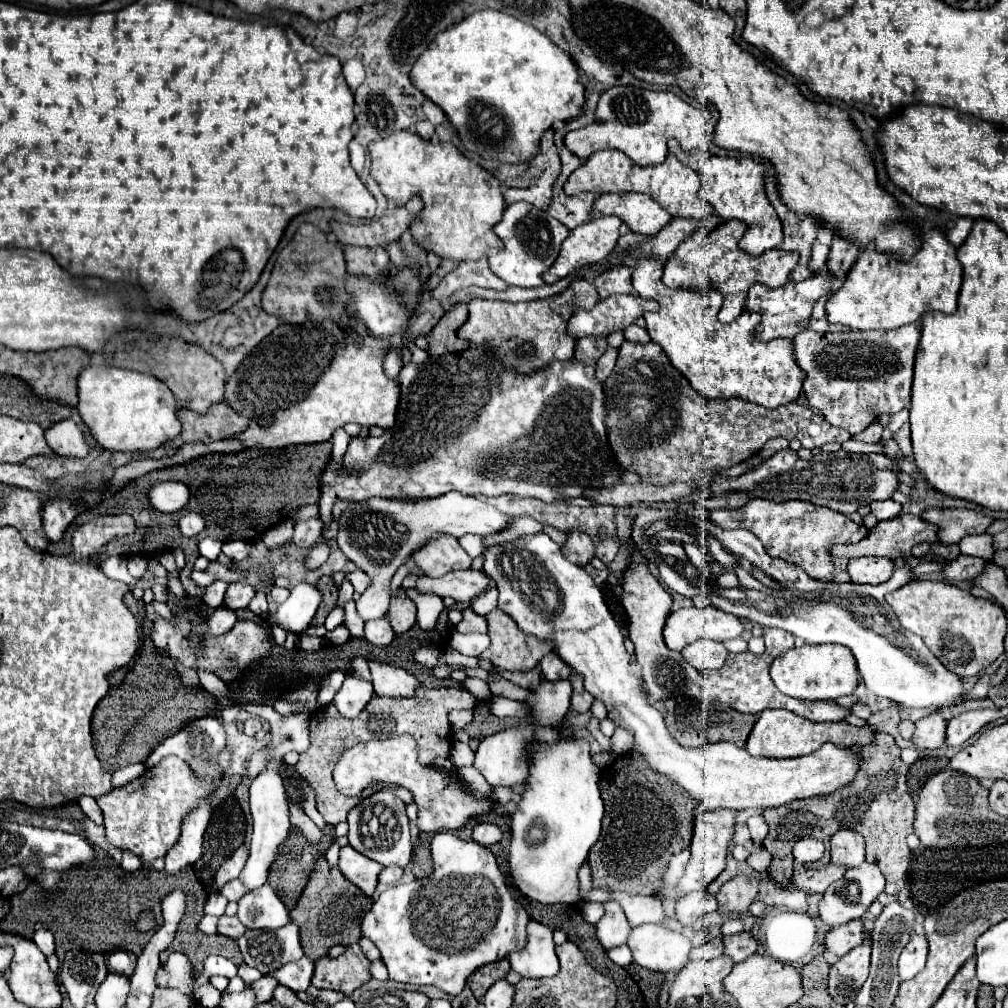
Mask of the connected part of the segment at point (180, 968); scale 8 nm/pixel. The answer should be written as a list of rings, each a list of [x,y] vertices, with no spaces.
[[[171,953],[156,973],[158,987],[179,989],[185,995],[193,995],[193,983],[197,983],[201,971],[195,971],[193,963],[183,953]]]

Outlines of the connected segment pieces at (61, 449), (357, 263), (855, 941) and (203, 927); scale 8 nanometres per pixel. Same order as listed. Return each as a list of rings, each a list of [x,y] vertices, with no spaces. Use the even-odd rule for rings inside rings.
[[[63,419],[45,431],[45,439],[49,447],[63,459],[81,459],[89,453],[89,445],[85,443],[83,431],[73,419]]]
[[[345,247],[347,271],[349,275],[365,275],[367,279],[377,279],[377,275],[389,273],[389,257],[383,247]]]
[[[859,919],[831,929],[825,937],[825,947],[833,951],[837,957],[843,957],[845,953],[849,953],[853,947],[861,943],[863,943],[863,927]]]
[[[203,915],[203,919],[199,921],[197,929],[199,929],[199,931],[203,931],[203,933],[207,933],[207,935],[215,935],[215,933],[217,933],[217,917]]]

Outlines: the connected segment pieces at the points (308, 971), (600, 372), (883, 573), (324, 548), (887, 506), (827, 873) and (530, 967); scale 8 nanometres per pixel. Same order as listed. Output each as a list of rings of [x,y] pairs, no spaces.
[[[304,956],[299,961],[287,963],[285,967],[269,975],[277,979],[281,985],[289,987],[291,991],[307,991],[307,987],[311,985],[313,971],[314,962]]]
[[[607,349],[605,355],[597,361],[595,365],[595,379],[603,381],[615,367],[615,359],[617,359],[617,349]]]
[[[847,565],[847,573],[853,583],[879,585],[893,575],[893,565]]]
[[[323,541],[323,543],[319,543],[319,545],[315,545],[311,551],[309,551],[309,555],[305,557],[305,567],[309,569],[309,571],[313,571],[313,569],[317,569],[317,567],[321,567],[325,561],[327,561],[327,557],[329,557],[329,545]]]
[[[893,499],[887,501],[873,501],[869,503],[871,513],[877,517],[877,521],[885,521],[885,519],[893,519],[901,513],[901,503],[895,503]]]
[[[833,863],[823,865],[819,869],[805,869],[803,865],[797,865],[795,875],[793,875],[793,887],[821,895],[831,883],[839,881],[845,875],[845,871],[847,867],[837,867]]]
[[[531,921],[527,927],[527,943],[521,951],[509,953],[511,969],[521,977],[553,977],[559,973],[559,961],[555,955],[553,931],[539,921]]]

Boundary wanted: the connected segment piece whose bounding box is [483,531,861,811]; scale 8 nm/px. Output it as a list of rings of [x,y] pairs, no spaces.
[[[535,533],[535,535],[525,535],[515,541],[507,541],[503,545],[491,545],[485,547],[483,551],[483,571],[497,583],[499,589],[499,609],[503,609],[507,615],[515,619],[515,623],[529,635],[535,635],[539,639],[553,639],[555,641],[555,651],[557,655],[573,667],[575,673],[581,673],[585,679],[585,689],[593,695],[603,699],[607,707],[615,705],[619,711],[619,723],[635,733],[635,743],[651,769],[655,769],[661,775],[667,775],[675,783],[679,783],[691,797],[695,797],[699,803],[703,801],[707,805],[707,811],[727,807],[727,809],[749,809],[749,807],[781,807],[787,805],[795,799],[805,799],[805,797],[817,797],[817,795],[827,795],[833,791],[839,791],[841,787],[849,785],[861,763],[861,753],[853,751],[851,747],[839,747],[833,743],[825,743],[821,749],[815,753],[795,757],[795,759],[767,759],[767,757],[753,757],[745,749],[735,747],[733,743],[713,743],[701,749],[685,749],[673,741],[673,737],[665,731],[665,723],[661,713],[649,705],[647,695],[641,691],[641,679],[637,679],[631,669],[631,657],[625,651],[623,645],[623,633],[609,613],[603,595],[599,587],[593,583],[591,575],[567,561],[561,555],[561,549],[555,541],[551,541],[549,535]]]

